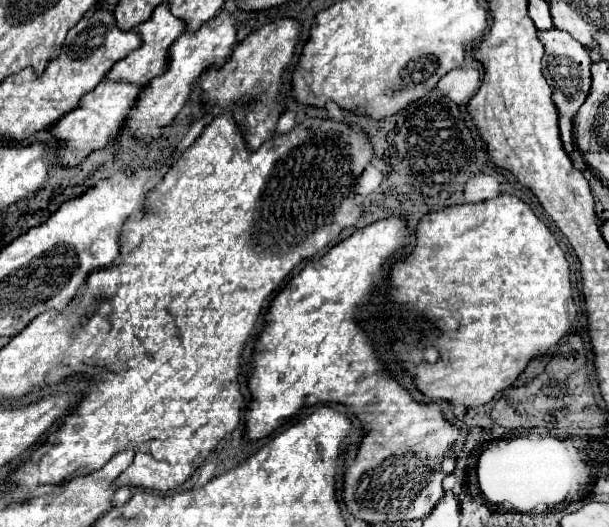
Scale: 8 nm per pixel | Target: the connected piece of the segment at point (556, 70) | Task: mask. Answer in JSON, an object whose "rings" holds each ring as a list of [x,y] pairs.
{"rings":[[[551,29],[551,31],[539,31],[539,39],[545,45],[545,55],[543,55],[543,75],[547,83],[553,89],[553,101],[559,111],[559,121],[561,121],[561,141],[565,151],[571,155],[573,153],[573,143],[571,143],[571,117],[577,113],[577,109],[583,105],[585,97],[589,95],[591,89],[591,57],[589,51],[575,41],[569,33]]]}

